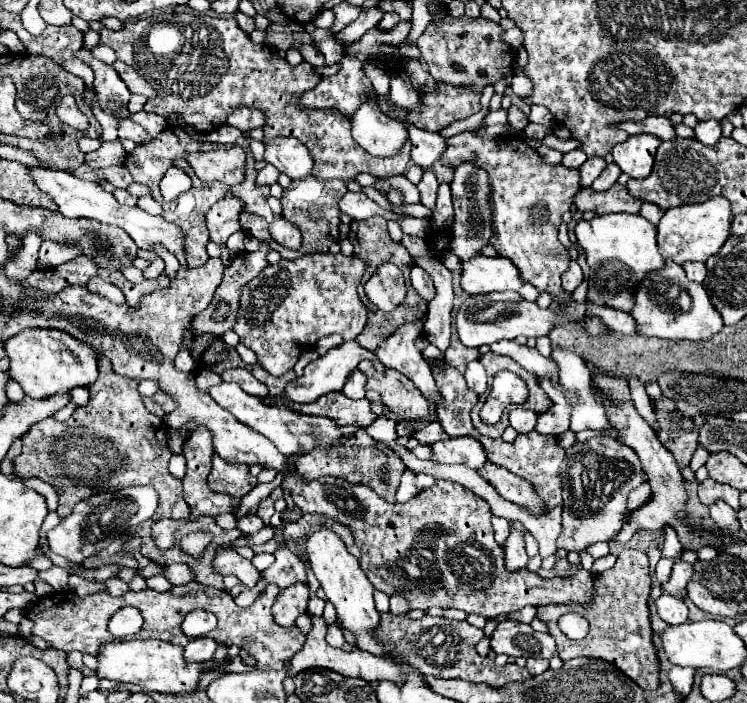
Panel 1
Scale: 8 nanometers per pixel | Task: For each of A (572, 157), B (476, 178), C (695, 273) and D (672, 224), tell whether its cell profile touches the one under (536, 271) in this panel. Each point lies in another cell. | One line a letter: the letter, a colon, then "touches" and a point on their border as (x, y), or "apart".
A: touches (568, 167)
B: touches (487, 195)
C: apart
D: apart

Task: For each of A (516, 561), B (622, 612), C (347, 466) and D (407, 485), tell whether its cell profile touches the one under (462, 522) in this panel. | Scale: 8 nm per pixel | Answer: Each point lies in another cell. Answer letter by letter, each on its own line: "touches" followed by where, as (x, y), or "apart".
A: touches (504, 563)
B: touches (573, 603)
C: touches (345, 481)
D: touches (408, 499)

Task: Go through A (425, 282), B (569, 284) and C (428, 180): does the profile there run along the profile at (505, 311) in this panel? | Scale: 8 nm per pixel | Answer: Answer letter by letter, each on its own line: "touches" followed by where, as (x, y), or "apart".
A: apart
B: apart
C: apart

